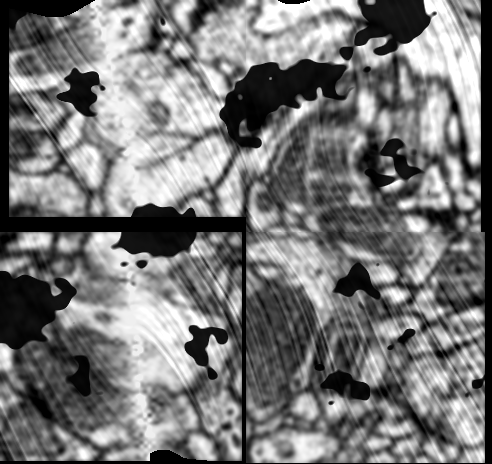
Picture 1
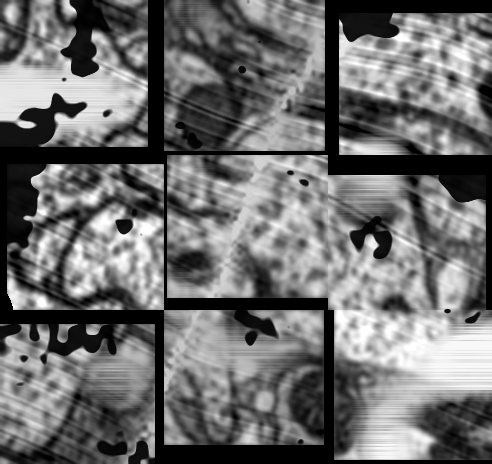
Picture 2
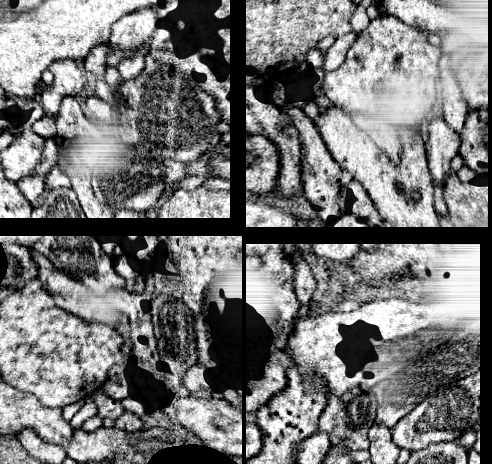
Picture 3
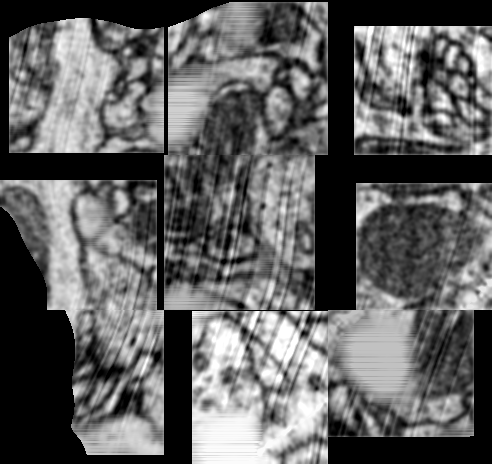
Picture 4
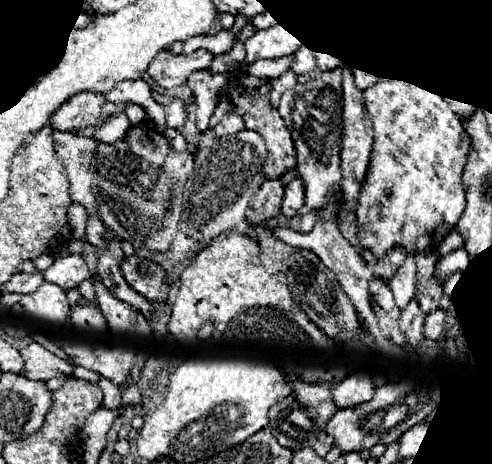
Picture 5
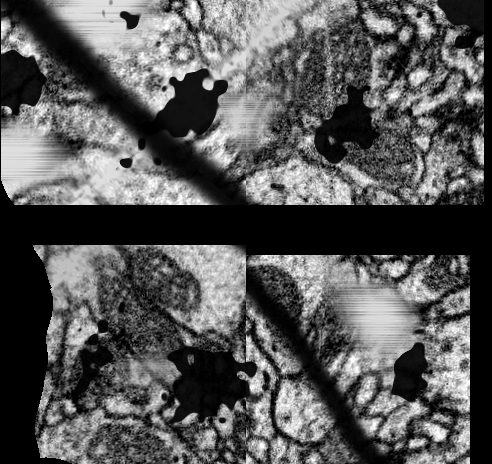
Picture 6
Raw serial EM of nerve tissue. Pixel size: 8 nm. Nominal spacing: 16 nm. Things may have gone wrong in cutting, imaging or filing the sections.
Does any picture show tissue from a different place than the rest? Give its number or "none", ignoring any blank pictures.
2

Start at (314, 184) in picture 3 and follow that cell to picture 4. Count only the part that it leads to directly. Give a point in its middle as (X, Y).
(259, 293)

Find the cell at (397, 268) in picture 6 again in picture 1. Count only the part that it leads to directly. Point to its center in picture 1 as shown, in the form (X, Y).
(393, 296)

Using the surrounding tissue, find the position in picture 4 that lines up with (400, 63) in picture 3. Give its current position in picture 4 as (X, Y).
(210, 406)

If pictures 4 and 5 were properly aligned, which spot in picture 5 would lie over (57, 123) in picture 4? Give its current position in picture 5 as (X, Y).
(118, 30)

